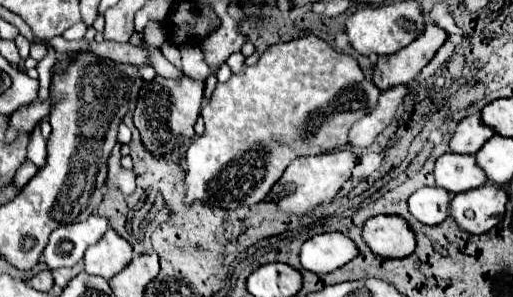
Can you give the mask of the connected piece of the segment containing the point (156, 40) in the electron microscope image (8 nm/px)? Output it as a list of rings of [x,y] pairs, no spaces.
[[[154,20],[148,22],[147,28],[144,29],[144,35],[146,35],[144,36],[144,40],[148,44],[157,48],[160,48],[160,46],[167,40],[167,32],[165,32],[165,29]]]

